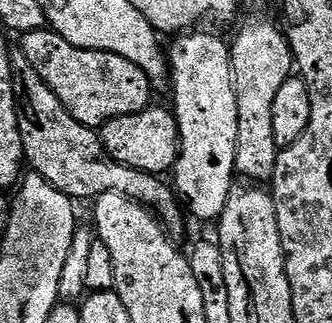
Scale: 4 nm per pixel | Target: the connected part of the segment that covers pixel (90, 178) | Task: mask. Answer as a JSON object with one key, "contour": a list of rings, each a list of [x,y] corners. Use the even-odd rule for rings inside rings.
{"contour":[[[19,59],[16,63],[16,79],[20,84],[20,111],[24,116],[24,138],[29,166],[34,166],[31,168],[37,174],[75,201],[90,201],[117,189],[126,195],[133,195],[147,205],[158,203],[156,211],[164,220],[165,226],[170,229],[180,226],[184,207],[175,188],[167,180],[167,184],[162,180],[165,178],[148,171],[137,171],[109,155],[99,132],[70,114],[68,108],[58,99],[57,93],[46,84],[37,67],[29,59]]]}

